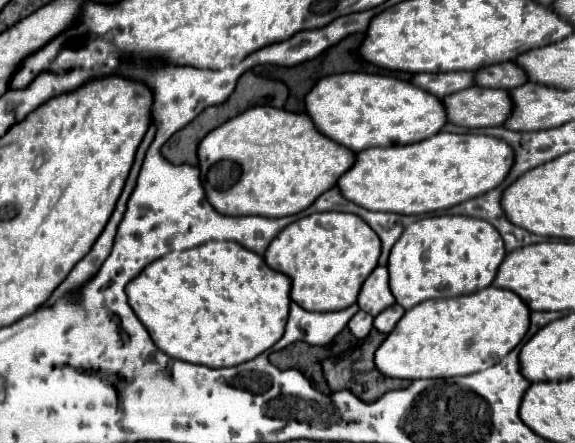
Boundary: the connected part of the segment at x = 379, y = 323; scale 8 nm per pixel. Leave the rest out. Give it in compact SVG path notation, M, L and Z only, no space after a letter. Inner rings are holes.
M394 304L390 308L386 308L384 312L380 312L376 318L374 318L374 328L384 332L384 334L390 334L394 330L394 326L398 324L398 320L404 316L404 308L400 308L400 304Z

